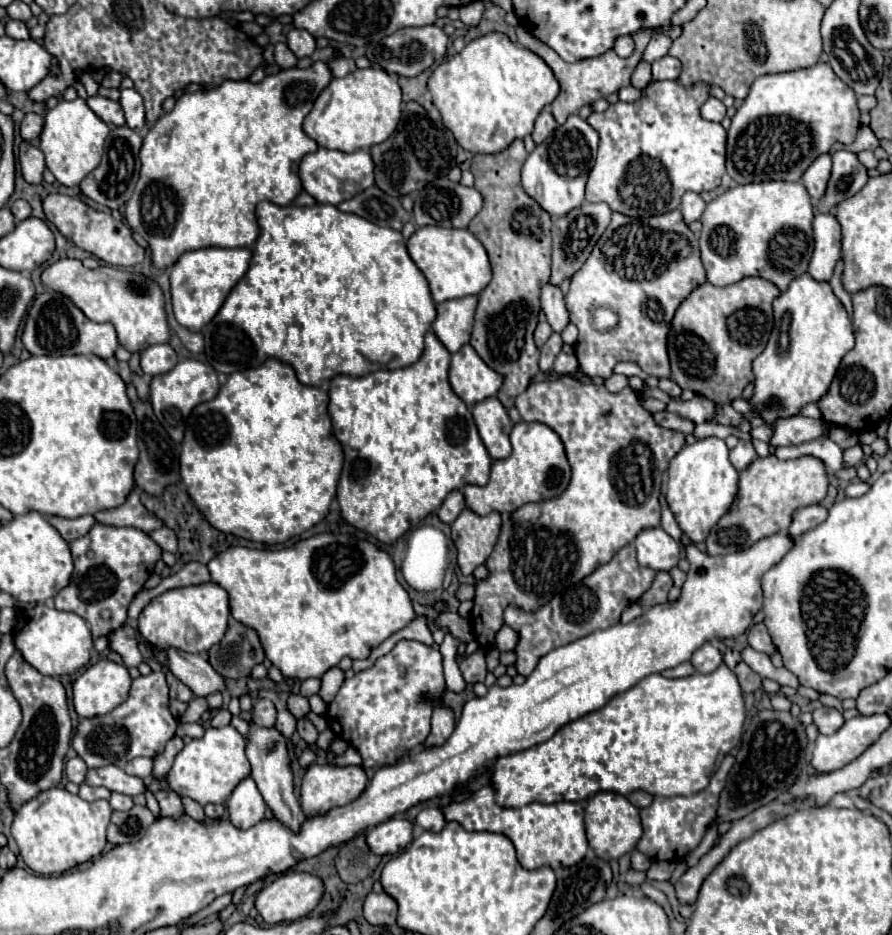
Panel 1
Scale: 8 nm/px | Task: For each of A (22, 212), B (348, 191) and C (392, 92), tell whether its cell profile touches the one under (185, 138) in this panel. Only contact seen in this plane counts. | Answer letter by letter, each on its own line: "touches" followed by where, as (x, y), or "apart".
A: apart
B: touches (299, 164)
C: touches (309, 112)

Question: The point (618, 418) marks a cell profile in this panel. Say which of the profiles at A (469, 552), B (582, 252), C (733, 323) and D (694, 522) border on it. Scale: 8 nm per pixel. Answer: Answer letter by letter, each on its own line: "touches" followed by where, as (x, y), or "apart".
A: touches (496, 541)
B: apart
C: apart
D: touches (668, 465)

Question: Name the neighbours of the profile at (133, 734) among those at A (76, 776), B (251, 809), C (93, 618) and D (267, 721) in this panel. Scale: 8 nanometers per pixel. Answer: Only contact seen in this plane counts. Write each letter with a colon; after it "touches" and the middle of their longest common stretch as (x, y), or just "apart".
A: touches (81, 759)
B: apart
C: apart
D: apart

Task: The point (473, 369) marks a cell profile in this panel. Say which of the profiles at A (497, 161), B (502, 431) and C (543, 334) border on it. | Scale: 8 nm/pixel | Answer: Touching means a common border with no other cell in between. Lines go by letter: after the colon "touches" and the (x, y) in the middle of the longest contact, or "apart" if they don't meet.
A: touches (488, 366)
B: touches (483, 400)
C: apart

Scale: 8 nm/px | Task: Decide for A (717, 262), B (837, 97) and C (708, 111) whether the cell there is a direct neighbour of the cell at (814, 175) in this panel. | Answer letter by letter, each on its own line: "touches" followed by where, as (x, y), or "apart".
A: touches (808, 194)
B: touches (812, 163)
C: apart

